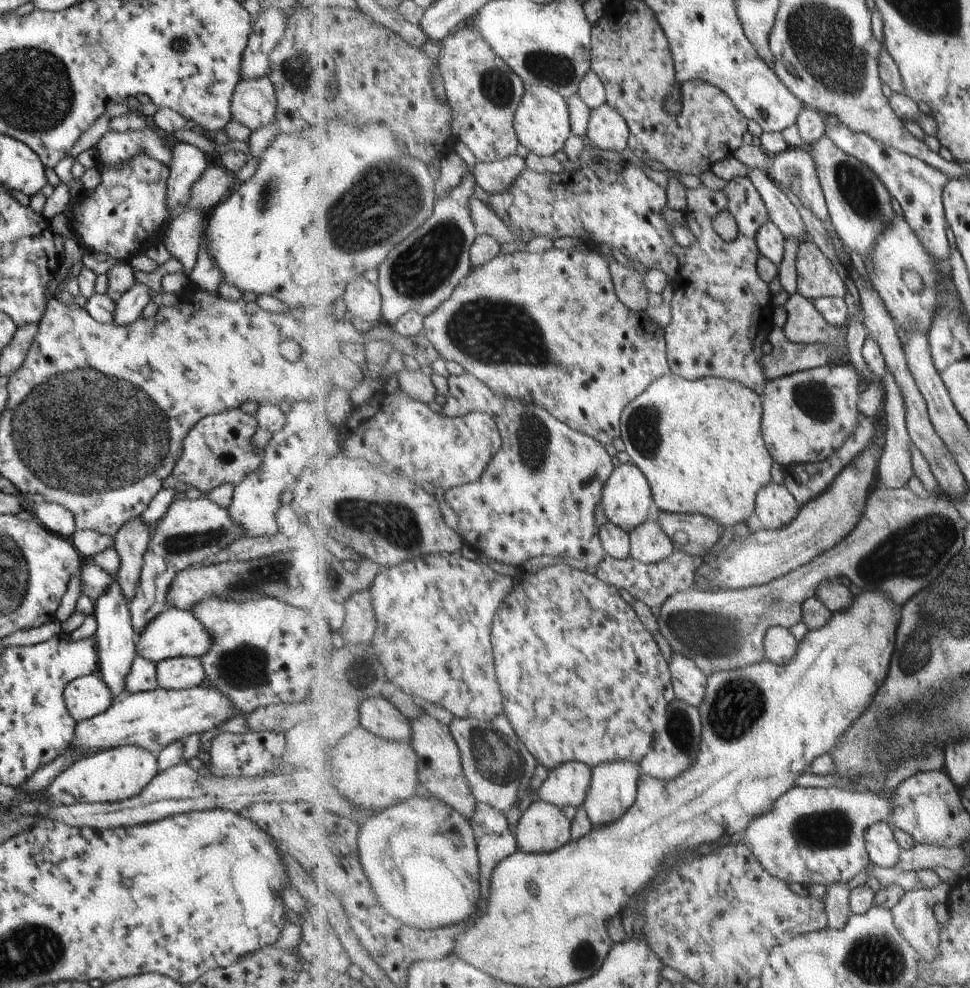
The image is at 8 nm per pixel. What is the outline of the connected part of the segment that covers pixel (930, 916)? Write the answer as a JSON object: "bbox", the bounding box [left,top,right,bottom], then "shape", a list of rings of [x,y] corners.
{"bbox":[893,888,940,960],"shape":[[[928,888],[905,892],[893,907],[894,917],[909,942],[919,948],[927,960],[940,954],[940,923],[935,918],[935,898]]]}

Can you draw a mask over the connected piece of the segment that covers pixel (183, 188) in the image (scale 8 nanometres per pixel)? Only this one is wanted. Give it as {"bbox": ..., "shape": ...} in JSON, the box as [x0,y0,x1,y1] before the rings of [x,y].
{"bbox":[166,141,211,216],"shape":[[[179,141],[174,143],[170,151],[166,203],[170,216],[175,216],[186,208],[190,184],[209,165],[211,157],[194,145]]]}

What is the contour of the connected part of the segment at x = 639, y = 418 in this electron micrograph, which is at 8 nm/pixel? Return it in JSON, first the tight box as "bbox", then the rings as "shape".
{"bbox":[622,373,773,529],"shape":[[[671,373],[670,375],[659,378],[635,398],[627,410],[622,414],[622,442],[625,444],[625,451],[630,457],[631,462],[635,463],[646,474],[647,480],[650,482],[651,490],[654,494],[654,502],[659,510],[670,513],[699,513],[713,519],[723,529],[731,528],[731,526],[741,525],[745,520],[756,512],[756,498],[758,492],[771,482],[771,468],[773,458],[769,447],[766,445],[766,440],[762,431],[762,416],[764,415],[764,406],[762,397],[759,393],[751,390],[742,382],[732,381],[723,377],[703,377],[691,381],[683,378],[678,374]]]}

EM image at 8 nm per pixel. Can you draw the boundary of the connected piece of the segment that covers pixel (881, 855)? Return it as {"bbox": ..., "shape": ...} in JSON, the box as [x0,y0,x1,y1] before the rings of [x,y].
{"bbox":[866,821,903,868],"shape":[[[885,821],[875,823],[866,830],[866,845],[870,860],[883,868],[897,866],[903,852],[893,826]]]}

